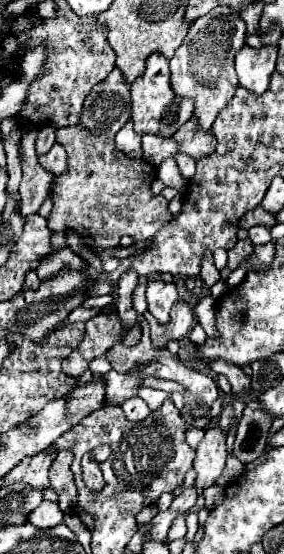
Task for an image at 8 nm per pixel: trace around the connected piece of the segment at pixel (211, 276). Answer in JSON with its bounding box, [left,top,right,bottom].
[201,252,219,289]

